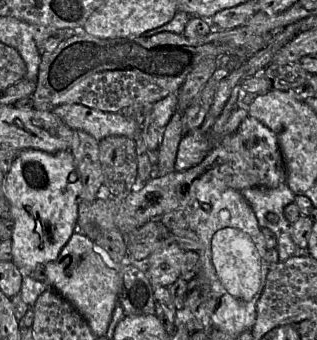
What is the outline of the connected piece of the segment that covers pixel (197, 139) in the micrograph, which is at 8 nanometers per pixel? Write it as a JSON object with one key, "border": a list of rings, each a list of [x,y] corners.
{"border":[[[202,128],[184,134],[178,145],[174,171],[184,171],[197,165],[213,147],[213,135],[209,136]]]}

